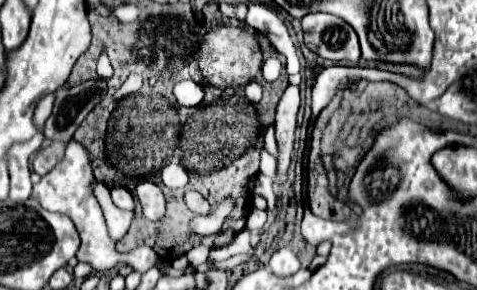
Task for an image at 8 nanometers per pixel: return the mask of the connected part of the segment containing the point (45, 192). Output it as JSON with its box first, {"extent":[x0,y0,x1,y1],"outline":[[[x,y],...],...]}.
{"extent":[32,141,160,273],"outline":[[[70,141],[70,147],[66,149],[66,155],[64,155],[62,163],[58,163],[48,175],[44,175],[40,179],[38,187],[34,187],[34,191],[32,191],[32,197],[44,209],[56,211],[56,213],[64,213],[64,215],[68,215],[74,221],[74,225],[76,225],[76,229],[80,233],[80,239],[82,239],[80,249],[76,253],[78,261],[90,263],[96,271],[112,269],[118,263],[126,263],[126,265],[134,267],[140,273],[148,271],[150,267],[156,267],[160,257],[150,247],[138,247],[138,249],[134,249],[130,253],[118,253],[116,251],[116,247],[114,247],[116,243],[108,237],[102,209],[100,209],[96,197],[92,195],[92,181],[94,181],[94,173],[92,173],[92,167],[90,167],[88,151],[80,143]]]}

